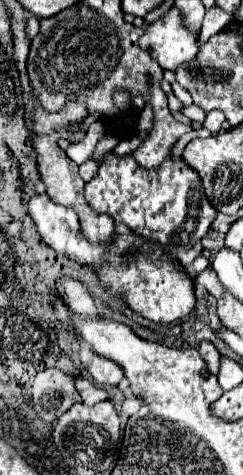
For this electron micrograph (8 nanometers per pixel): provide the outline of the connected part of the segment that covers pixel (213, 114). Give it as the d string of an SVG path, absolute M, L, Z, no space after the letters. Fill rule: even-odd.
M213 110L206 115L203 127L209 129L212 135L216 135L226 120L224 113L220 110Z

